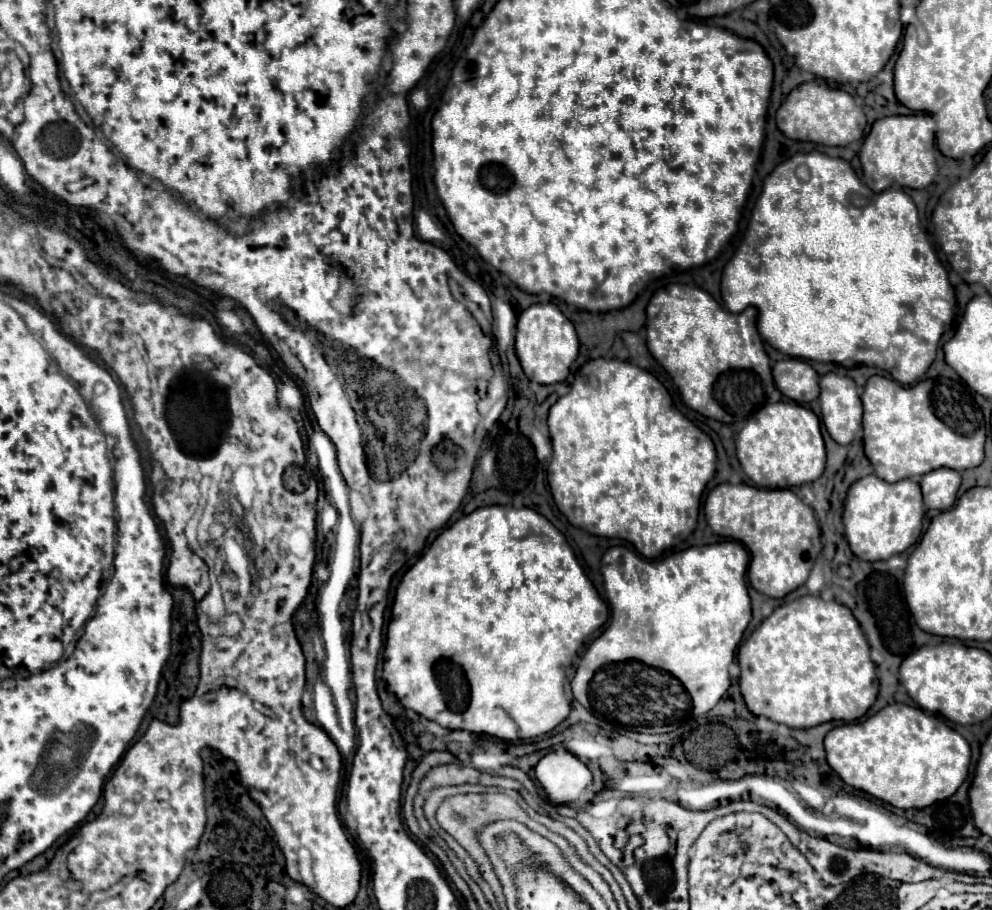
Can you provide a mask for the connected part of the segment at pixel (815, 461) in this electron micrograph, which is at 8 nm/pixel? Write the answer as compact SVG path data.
M776 402L760 408L736 438L736 454L746 476L760 488L792 488L822 476L826 450L818 416L794 402Z

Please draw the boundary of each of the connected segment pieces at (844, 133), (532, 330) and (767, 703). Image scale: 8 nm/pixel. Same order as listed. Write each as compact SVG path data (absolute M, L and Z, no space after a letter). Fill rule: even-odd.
M812 80L796 86L786 96L776 112L776 124L792 140L808 140L824 146L846 146L864 138L866 116L848 92L838 90L828 82Z
M552 302L532 304L518 318L516 354L524 374L538 384L556 384L566 380L572 362L578 356L578 336L572 322Z
M802 596L802 598L796 598L788 604L782 604L778 606L754 632L752 636L740 646L738 650L738 664L740 664L740 690L742 690L742 696L746 700L746 706L752 714L756 716L766 716L770 718L772 722L778 722L778 724L786 724L790 728L812 728L812 726L818 726L822 722L830 722L830 720L844 720L844 722L852 722L852 720L858 720L862 718L868 708L874 704L876 700L876 694L878 694L878 680L876 680L876 666L874 662L870 660L870 646L864 638L864 632L860 630L860 624L856 622L856 618L852 616L852 612L844 606L844 604L838 604L838 602L826 602L822 600L820 596Z

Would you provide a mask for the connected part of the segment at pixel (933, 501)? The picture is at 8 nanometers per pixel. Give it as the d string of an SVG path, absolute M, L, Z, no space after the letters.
M938 468L922 476L920 488L924 494L924 504L934 510L948 510L956 502L956 492L960 488L960 472L952 468Z

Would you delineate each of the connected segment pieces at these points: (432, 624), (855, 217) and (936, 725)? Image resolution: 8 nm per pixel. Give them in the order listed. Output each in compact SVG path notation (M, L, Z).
M486 506L478 508L472 514L456 520L452 526L444 528L442 534L424 550L422 558L404 574L402 582L396 588L396 598L392 606L392 620L386 630L384 646L384 680L388 682L390 692L402 702L404 708L418 712L420 716L438 722L448 730L468 730L474 734L490 734L502 740L526 740L542 736L554 730L568 714L570 702L564 694L564 666L570 666L578 648L584 644L586 636L596 632L609 620L610 610L606 602L598 596L594 584L586 578L582 566L578 564L572 548L566 538L536 510L514 506Z
M822 152L796 154L796 156L792 156L790 160L778 164L778 166L768 174L768 178L764 180L764 186L762 186L762 194L758 196L756 206L754 206L754 210L752 210L752 218L750 218L750 222L748 222L748 230L746 230L744 242L740 244L738 252L734 254L734 258L732 258L732 260L726 264L726 268L724 268L724 274L722 274L722 300L724 300L726 308L728 308L730 312L734 312L734 314L742 312L742 310L748 308L748 306L754 306L754 308L758 310L758 326L756 326L756 328L758 328L760 336L762 336L772 348L776 348L776 350L780 350L780 352L792 356L792 358L816 360L816 362L836 362L836 364L842 364L842 366L846 366L846 368L850 368L850 366L854 366L854 364L876 366L876 368L882 368L882 370L890 372L894 380L898 380L900 384L906 384L906 386L918 382L918 380L924 376L924 372L930 368L930 364L934 362L936 348L938 348L938 340L940 340L940 336L942 336L942 332L944 332L944 326L946 326L948 322L952 322L952 318L954 318L954 290L952 290L952 286L950 286L950 282L948 282L948 272L946 272L946 268L940 264L940 260L936 258L934 248L932 248L932 244L930 244L930 240L928 240L928 234L920 228L918 210L916 210L916 204L912 202L912 198L910 198L906 192L902 192L902 188L890 188L890 190L884 190L884 192L880 192L880 194L874 194L866 184L862 184L862 180L858 178L858 174L854 172L854 168L852 168L846 160L842 160L842 158L830 158L830 156L822 154Z
M898 702L884 706L864 722L832 728L824 738L824 748L828 764L848 786L904 810L950 798L970 766L968 742L944 718Z

